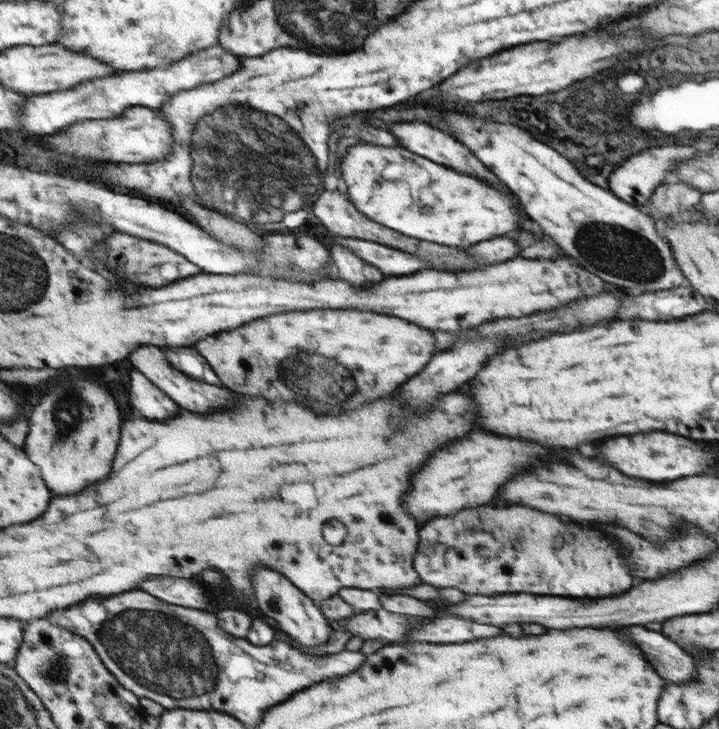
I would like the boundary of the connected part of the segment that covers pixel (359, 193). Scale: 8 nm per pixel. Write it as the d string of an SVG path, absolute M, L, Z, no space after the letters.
M355 144L347 148L341 168L355 208L403 236L463 248L519 228L517 206L507 192L403 148Z

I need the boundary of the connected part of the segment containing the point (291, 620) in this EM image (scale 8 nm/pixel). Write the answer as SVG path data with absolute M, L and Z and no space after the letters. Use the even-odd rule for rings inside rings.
M255 566L253 587L255 587L255 598L260 610L269 618L273 618L280 630L291 637L291 640L313 648L329 642L329 638L334 634L330 619L323 613L321 606L303 590L299 590L287 576L283 576L283 572L265 566Z

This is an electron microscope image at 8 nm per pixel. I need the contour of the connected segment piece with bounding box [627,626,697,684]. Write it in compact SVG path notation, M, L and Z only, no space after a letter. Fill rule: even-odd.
M641 626L627 628L627 634L639 648L647 652L647 656L655 656L655 668L659 668L659 676L675 684L689 684L695 682L695 660L685 654L675 642L667 640L659 632L643 630Z

